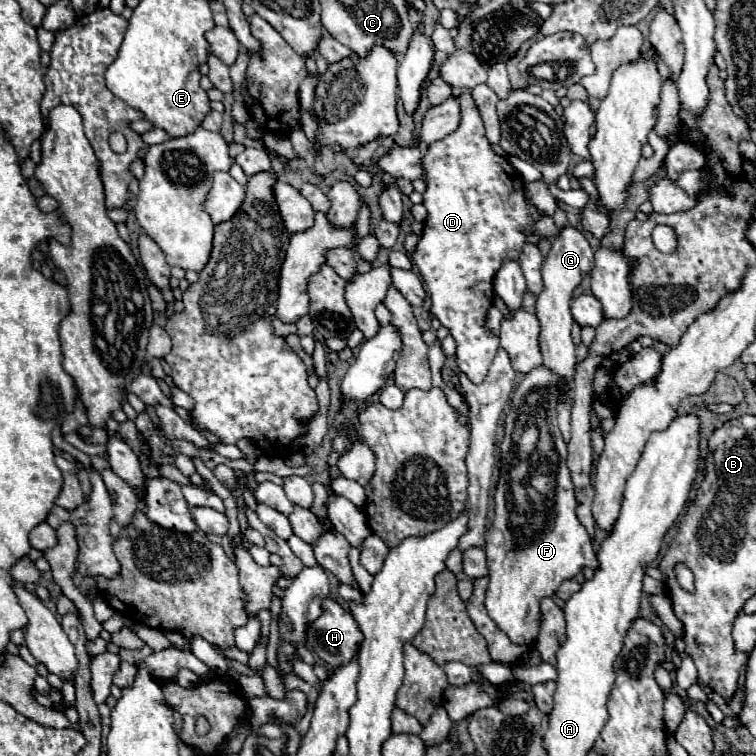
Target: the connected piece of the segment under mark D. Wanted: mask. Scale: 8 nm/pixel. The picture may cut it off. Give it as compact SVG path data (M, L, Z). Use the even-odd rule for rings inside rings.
M469 92L459 96L461 100L461 124L455 132L427 146L423 156L423 170L427 170L427 192L425 208L429 218L425 222L423 236L413 252L413 262L419 268L425 288L431 294L433 314L439 322L449 328L451 336L457 342L457 368L467 374L471 382L481 382L487 376L489 364L495 358L495 350L499 348L499 338L495 338L485 328L487 310L493 304L493 278L505 258L519 258L523 244L539 242L545 236L555 236L559 230L551 216L539 216L525 200L525 186L521 174L501 156L491 150L491 144L485 138L483 120L475 108L475 102Z

